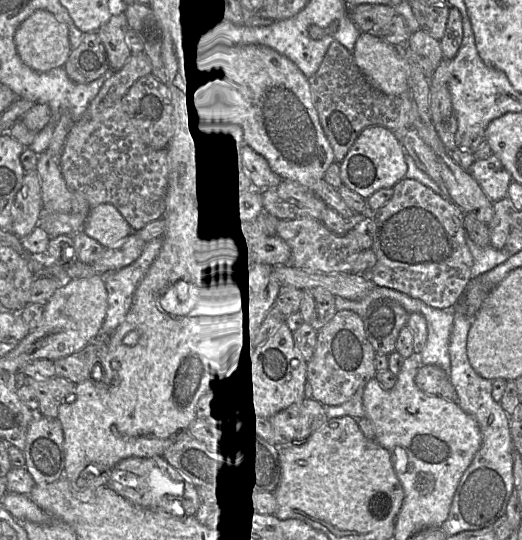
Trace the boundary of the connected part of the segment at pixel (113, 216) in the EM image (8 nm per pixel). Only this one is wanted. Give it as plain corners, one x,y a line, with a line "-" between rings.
106,203
91,208
82,231
105,249
115,247
133,232
120,212

